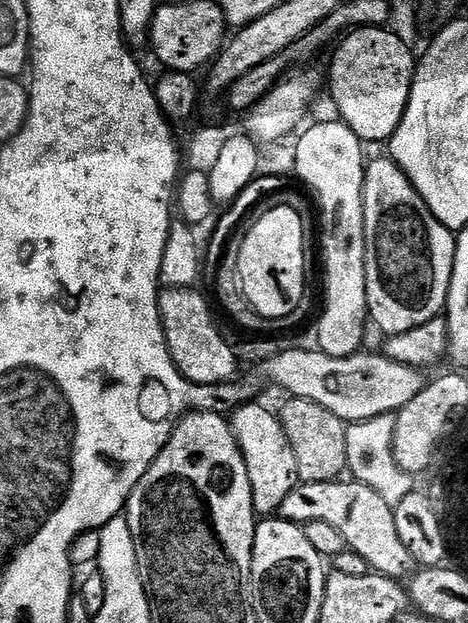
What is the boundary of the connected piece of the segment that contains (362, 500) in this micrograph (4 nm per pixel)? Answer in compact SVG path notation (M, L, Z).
M334 479L294 484L291 492L283 499L279 513L289 523L318 521L327 524L339 532L346 546L364 559L366 566L376 574L401 579L401 576L406 576L407 554L391 532L391 521L387 513L385 517L388 507L379 494L357 480Z

